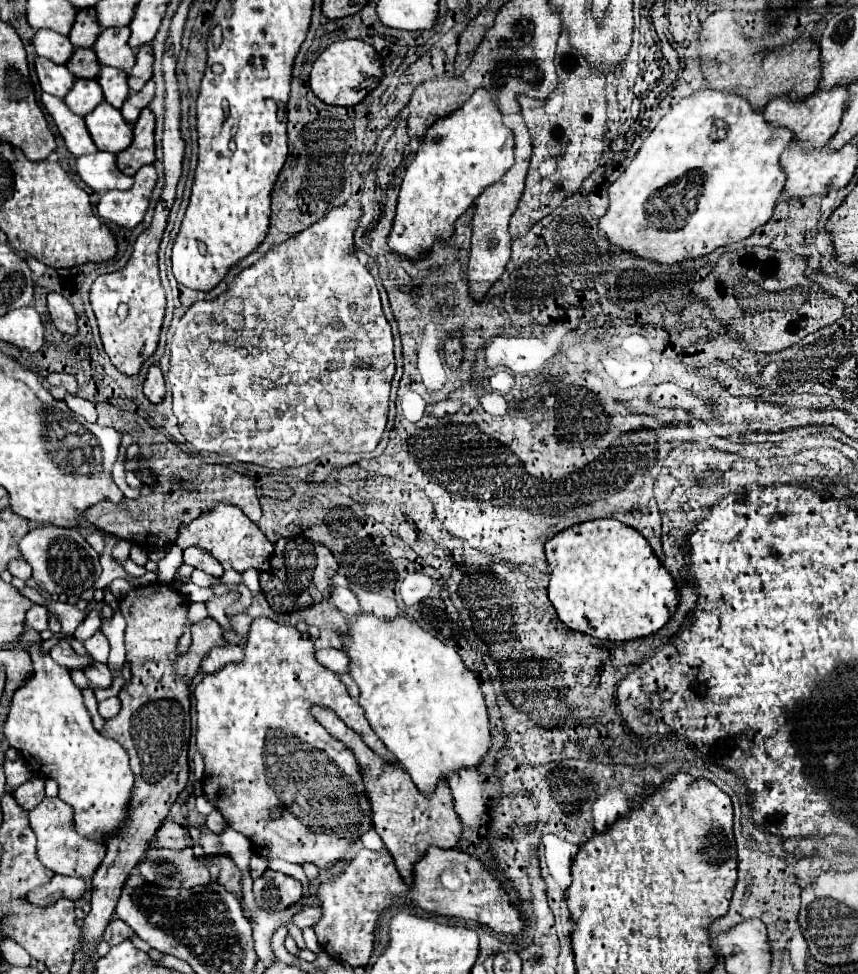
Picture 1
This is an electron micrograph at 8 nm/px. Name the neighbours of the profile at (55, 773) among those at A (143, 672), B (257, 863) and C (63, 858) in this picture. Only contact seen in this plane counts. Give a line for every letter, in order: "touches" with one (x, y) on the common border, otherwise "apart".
A: touches (129, 767)
B: apart
C: touches (69, 805)

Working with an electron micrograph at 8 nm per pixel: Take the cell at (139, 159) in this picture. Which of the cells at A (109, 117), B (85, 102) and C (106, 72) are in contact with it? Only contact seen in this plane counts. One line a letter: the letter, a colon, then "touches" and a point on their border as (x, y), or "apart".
A: touches (129, 144)
B: apart
C: apart

